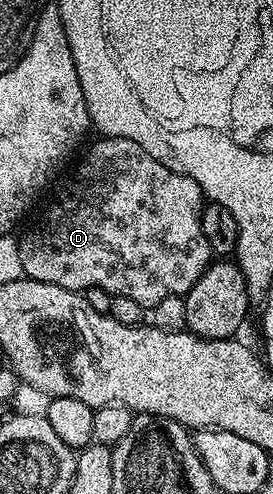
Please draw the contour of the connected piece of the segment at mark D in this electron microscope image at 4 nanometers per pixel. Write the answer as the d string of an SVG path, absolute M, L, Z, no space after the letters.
M102 136L79 158L78 165L74 168L74 176L68 177L63 182L58 197L43 210L42 217L26 233L17 237L21 265L25 275L36 282L48 282L52 286L64 286L64 290L72 290L77 293L81 293L87 288L99 288L111 298L116 296L133 298L136 302L140 302L142 308L149 310L156 306L156 302L164 302L164 298L169 296L185 297L186 292L192 290L192 286L196 286L196 282L210 267L212 253L208 238L202 229L203 209L202 191L200 186L196 186L196 182L192 178L168 170L168 166L156 162L156 158L152 158L152 154L148 154L148 150L144 150L144 146L136 146L136 142L128 142L128 138Z

